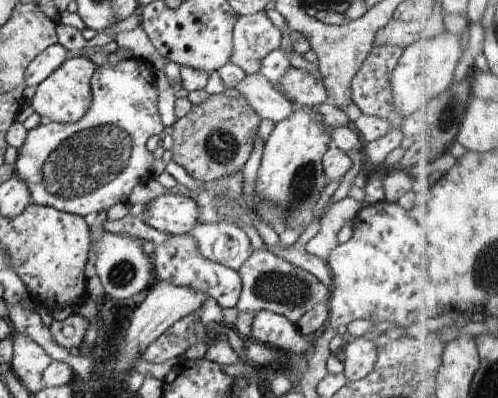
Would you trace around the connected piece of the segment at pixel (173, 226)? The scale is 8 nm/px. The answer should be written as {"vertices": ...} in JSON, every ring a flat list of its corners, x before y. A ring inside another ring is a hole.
{"vertices":[[166,192,144,206,142,221,167,234,189,233,199,224,198,203,188,195]]}

